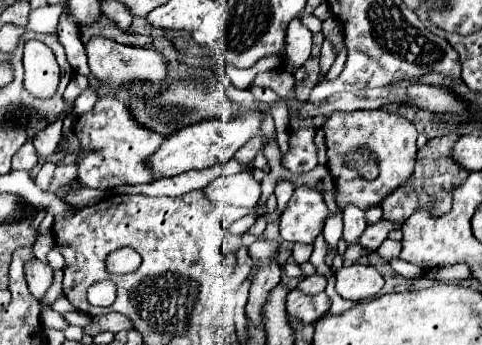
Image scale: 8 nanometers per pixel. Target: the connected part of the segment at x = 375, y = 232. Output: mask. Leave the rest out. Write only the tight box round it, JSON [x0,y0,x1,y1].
[359,221,401,251]

